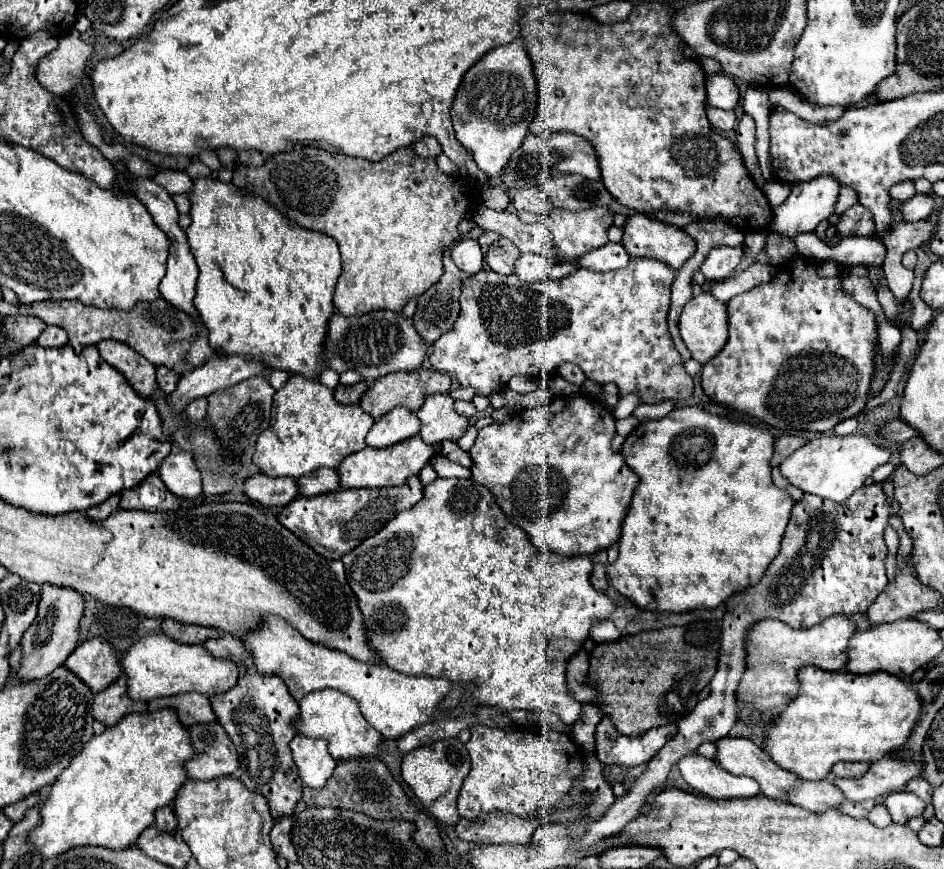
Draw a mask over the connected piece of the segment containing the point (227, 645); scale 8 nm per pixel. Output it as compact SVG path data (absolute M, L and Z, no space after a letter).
M226 633L218 639L208 639L204 649L216 658L232 659L240 669L236 687L232 687L228 693L212 697L212 709L238 751L240 781L250 791L260 791L268 799L274 819L292 815L296 803L302 799L302 783L296 775L296 765L292 763L292 753L288 747L296 735L292 729L292 719L300 713L298 703L278 675L260 675L254 671L252 657L242 647L240 639Z

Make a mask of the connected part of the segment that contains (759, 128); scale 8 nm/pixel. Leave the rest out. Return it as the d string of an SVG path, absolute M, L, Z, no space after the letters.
M754 85L748 87L744 95L744 111L756 121L756 151L760 157L760 169L766 181L772 181L772 171L770 171L770 153L768 153L768 91L758 89Z

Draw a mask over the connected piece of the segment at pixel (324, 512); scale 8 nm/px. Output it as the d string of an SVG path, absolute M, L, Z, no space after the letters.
M414 475L404 485L392 489L336 489L332 493L316 495L312 499L296 497L282 509L278 521L288 531L298 535L298 539L312 547L318 555L326 559L340 559L342 555L358 547L364 539L376 535L400 511L412 509L414 503L422 497L424 485L420 477Z

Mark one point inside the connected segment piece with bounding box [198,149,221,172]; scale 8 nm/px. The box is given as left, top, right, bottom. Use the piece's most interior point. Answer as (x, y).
(208, 157)

